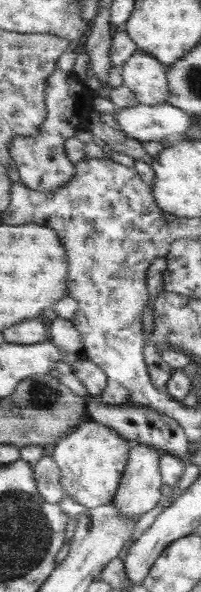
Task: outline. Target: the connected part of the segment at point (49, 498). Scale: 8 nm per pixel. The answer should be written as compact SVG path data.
M44 456L36 466L33 466L34 478L40 494L50 504L60 504L67 496L61 483L60 465L50 456Z

